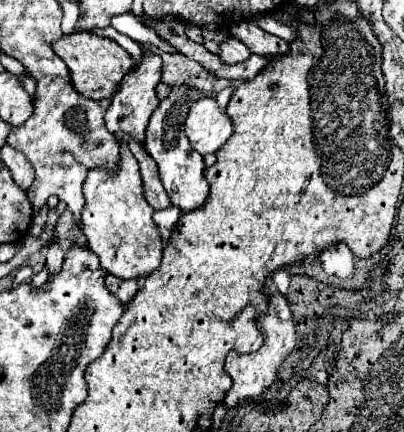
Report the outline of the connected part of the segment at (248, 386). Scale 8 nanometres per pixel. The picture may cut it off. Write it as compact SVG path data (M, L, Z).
M269 296L269 310L265 316L259 318L259 328L265 332L265 344L263 344L263 348L259 348L259 352L251 352L249 356L237 356L237 352L231 352L231 356L227 356L225 370L233 378L233 386L223 400L223 404L227 408L235 408L243 400L259 398L267 388L271 388L277 380L283 360L293 352L295 326L293 326L289 302L285 296Z

